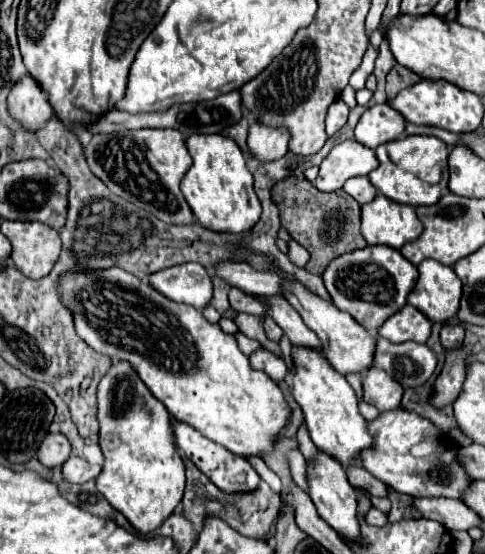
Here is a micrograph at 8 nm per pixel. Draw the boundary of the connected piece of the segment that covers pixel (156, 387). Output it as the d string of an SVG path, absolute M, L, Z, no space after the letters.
M122 269L68 271L68 273L62 275L62 279L60 279L60 289L58 289L58 291L60 291L60 297L62 297L64 305L70 307L72 313L74 313L76 333L78 333L92 349L96 349L98 353L108 355L108 357L112 357L112 359L124 359L124 361L128 361L128 363L138 371L140 379L146 383L146 387L152 391L152 395L158 397L158 399L166 405L166 409L170 411L170 415L172 415L176 421L188 423L190 427L194 427L196 431L200 431L200 433L202 433L204 437L208 437L210 441L220 443L220 445L226 447L230 453L234 453L234 455L238 455L238 457L244 457L244 459L248 459L248 457L264 457L264 455L268 455L268 453L274 451L274 445L276 445L276 441L278 441L278 435L280 435L280 433L286 429L286 425L290 423L292 409L290 409L290 405L286 403L282 389L280 389L266 373L252 369L248 357L238 349L236 339L234 339L232 335L224 335L224 331L220 329L220 325L208 323L208 321L204 319L204 315L202 315L200 311L196 311L194 307L188 307L188 305L170 301L170 299L166 299L162 293L158 293L158 291L156 291L154 287L150 287L150 285L144 287L142 281L140 281L138 277L134 277L134 275L130 275L130 273L122 271Z

